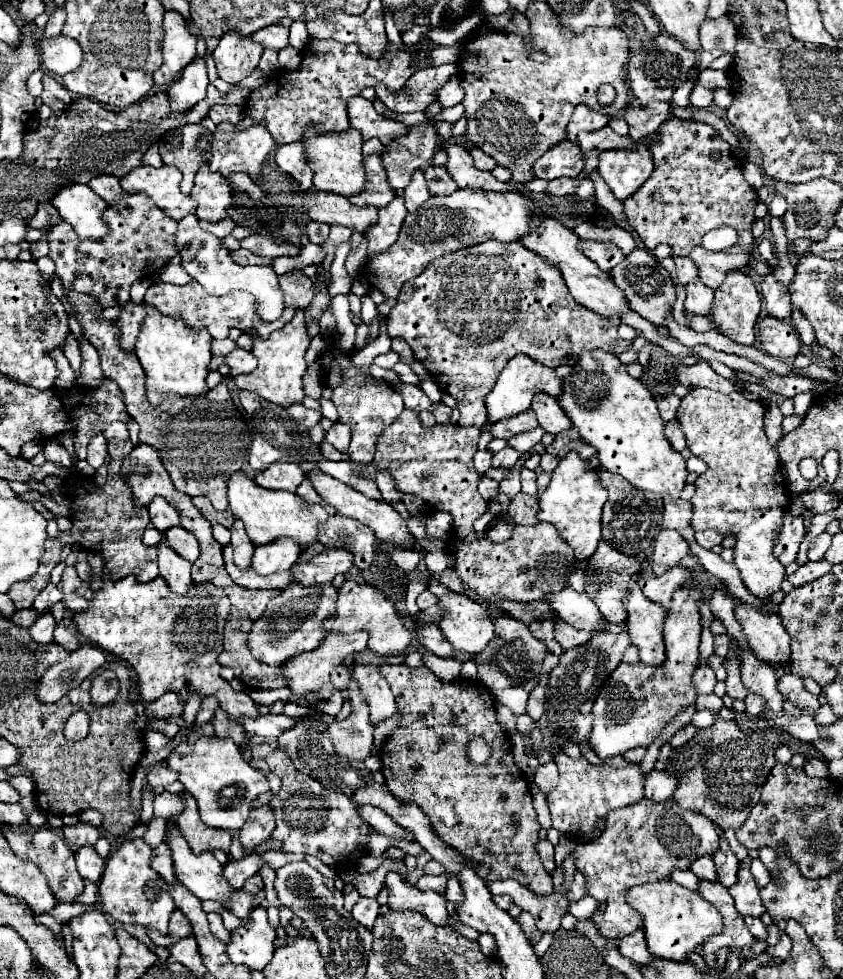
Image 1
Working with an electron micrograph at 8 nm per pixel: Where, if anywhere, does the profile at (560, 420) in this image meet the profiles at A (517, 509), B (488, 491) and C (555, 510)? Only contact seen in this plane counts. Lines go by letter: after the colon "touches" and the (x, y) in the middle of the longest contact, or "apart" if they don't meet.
A: apart
B: apart
C: apart

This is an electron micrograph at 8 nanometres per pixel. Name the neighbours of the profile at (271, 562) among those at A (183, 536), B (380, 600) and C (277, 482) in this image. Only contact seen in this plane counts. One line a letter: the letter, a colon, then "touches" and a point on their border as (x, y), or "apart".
A: apart
B: apart
C: apart

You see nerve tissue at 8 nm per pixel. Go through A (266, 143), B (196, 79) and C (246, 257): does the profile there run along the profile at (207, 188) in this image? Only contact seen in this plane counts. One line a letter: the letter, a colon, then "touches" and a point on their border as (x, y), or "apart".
A: touches (217, 171)
B: apart
C: apart

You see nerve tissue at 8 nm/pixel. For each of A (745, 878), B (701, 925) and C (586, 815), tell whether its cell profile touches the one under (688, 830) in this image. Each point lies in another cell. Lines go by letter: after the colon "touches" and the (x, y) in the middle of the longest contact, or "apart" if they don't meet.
A: apart
B: touches (631, 905)
C: touches (623, 806)

